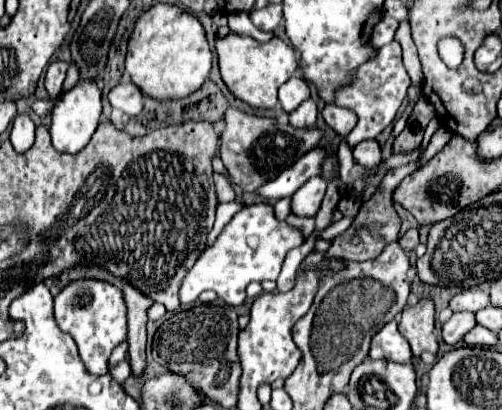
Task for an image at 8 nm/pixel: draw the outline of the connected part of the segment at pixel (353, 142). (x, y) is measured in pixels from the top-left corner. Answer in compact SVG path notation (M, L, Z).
M392 41L384 45L374 59L360 65L354 73L354 83L348 87L338 89L336 93L336 105L348 107L358 115L358 125L352 129L352 133L346 137L346 143L350 147L356 147L364 139L374 139L380 131L384 131L392 119L396 117L404 97L406 89L410 87L410 77L402 65L402 49L398 41Z

